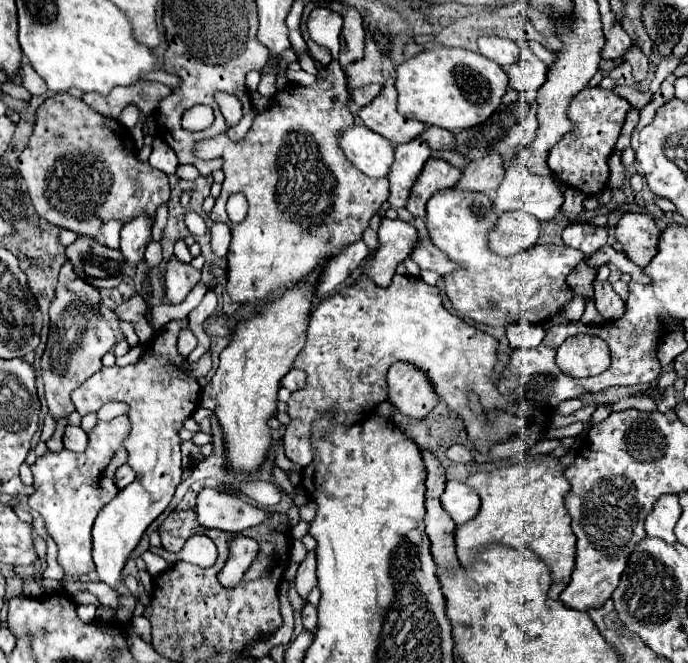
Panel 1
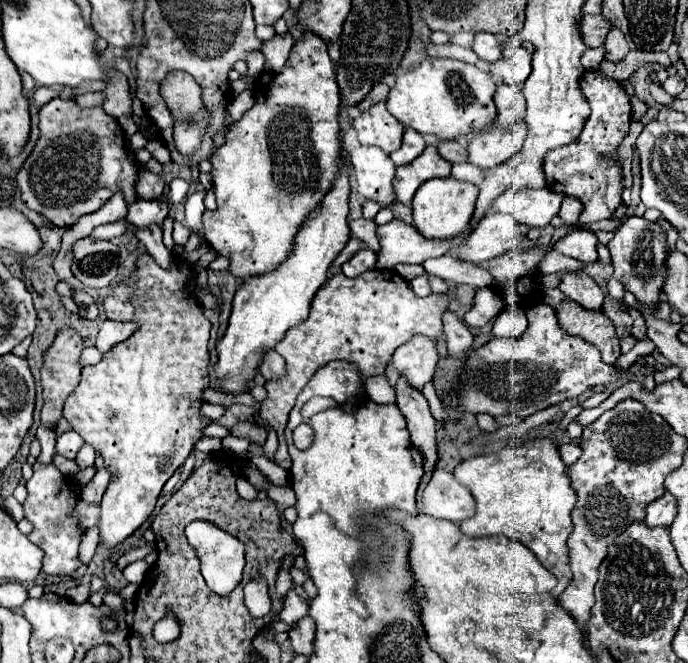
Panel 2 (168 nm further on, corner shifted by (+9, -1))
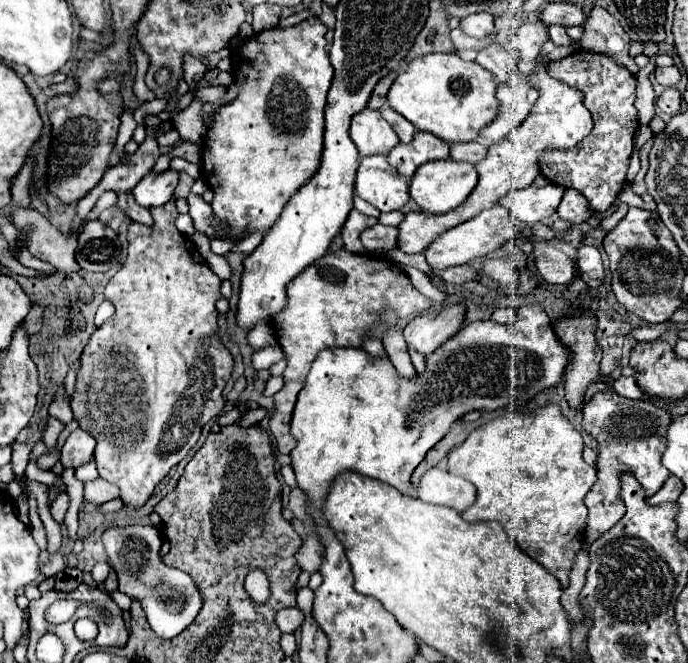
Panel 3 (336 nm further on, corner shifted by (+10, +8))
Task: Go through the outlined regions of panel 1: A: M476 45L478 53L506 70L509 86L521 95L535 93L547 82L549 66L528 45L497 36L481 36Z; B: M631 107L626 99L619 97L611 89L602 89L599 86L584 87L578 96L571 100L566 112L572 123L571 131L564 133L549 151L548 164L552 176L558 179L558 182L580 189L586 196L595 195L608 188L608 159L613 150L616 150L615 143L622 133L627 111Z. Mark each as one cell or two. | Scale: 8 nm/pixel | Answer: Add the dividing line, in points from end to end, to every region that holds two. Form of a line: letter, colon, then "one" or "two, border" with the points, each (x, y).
A: two, border (521, 45), (518, 59), (505, 69)
B: one

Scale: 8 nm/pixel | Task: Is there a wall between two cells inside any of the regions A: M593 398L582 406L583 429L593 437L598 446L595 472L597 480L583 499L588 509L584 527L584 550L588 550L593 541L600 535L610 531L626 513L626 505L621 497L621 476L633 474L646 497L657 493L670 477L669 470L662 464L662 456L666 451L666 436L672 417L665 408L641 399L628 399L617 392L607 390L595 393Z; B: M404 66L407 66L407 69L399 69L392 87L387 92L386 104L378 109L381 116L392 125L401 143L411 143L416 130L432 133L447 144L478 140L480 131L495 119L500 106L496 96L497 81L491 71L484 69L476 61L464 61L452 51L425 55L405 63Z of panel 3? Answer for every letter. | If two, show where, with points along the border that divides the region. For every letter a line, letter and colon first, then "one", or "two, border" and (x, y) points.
A: one
B: two, border (386, 104), (402, 114), (416, 129)

